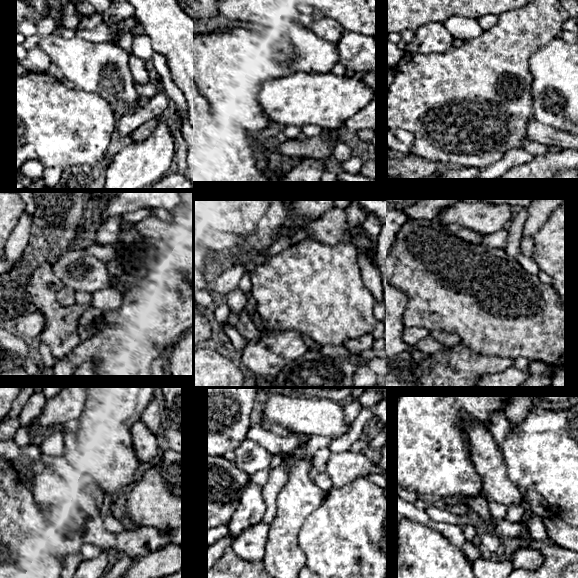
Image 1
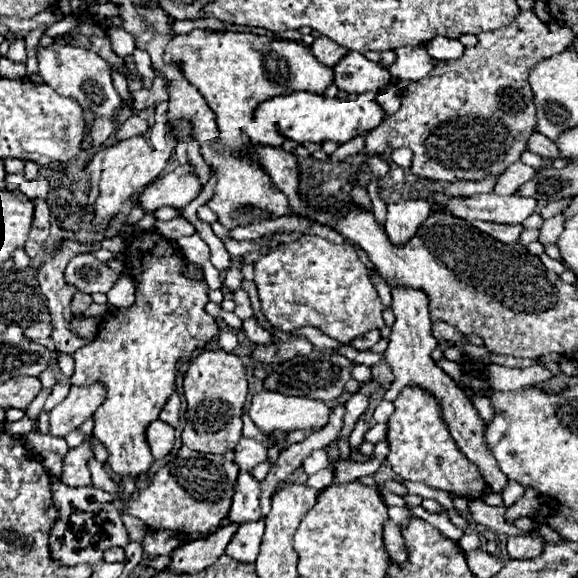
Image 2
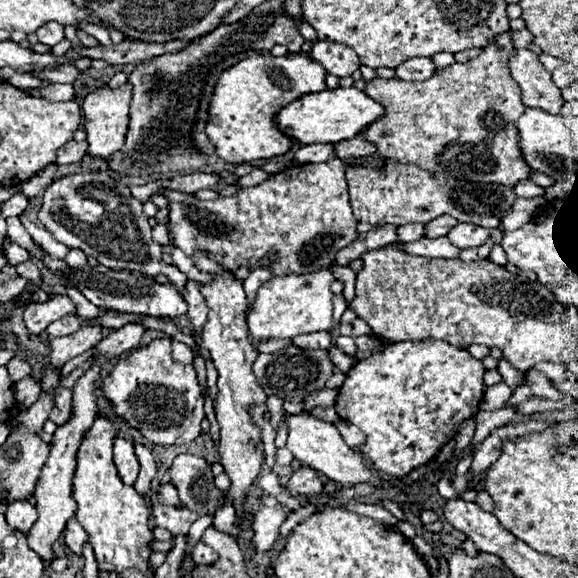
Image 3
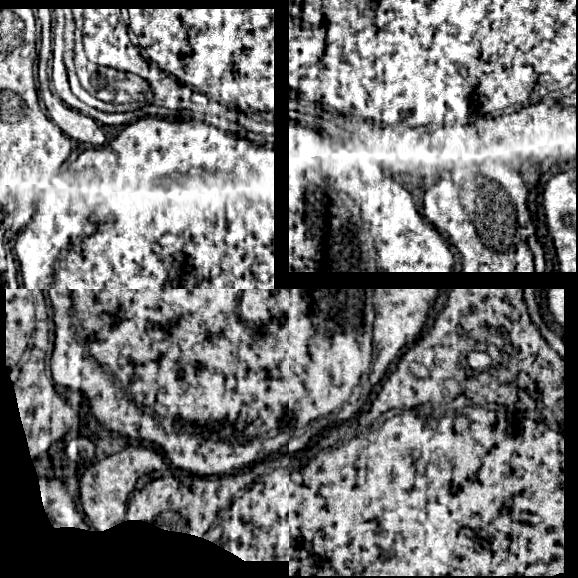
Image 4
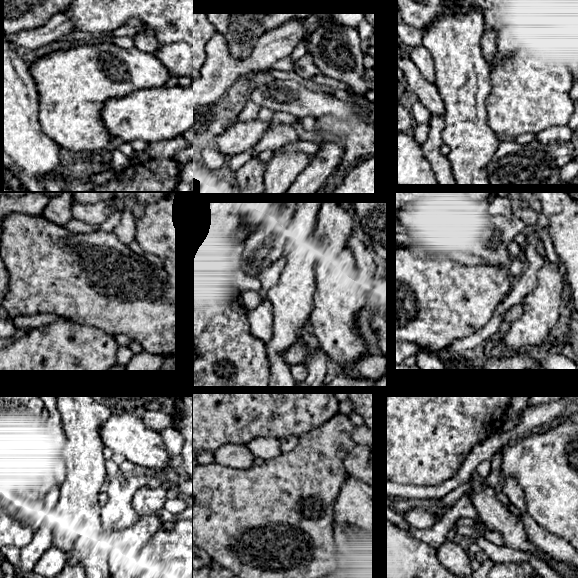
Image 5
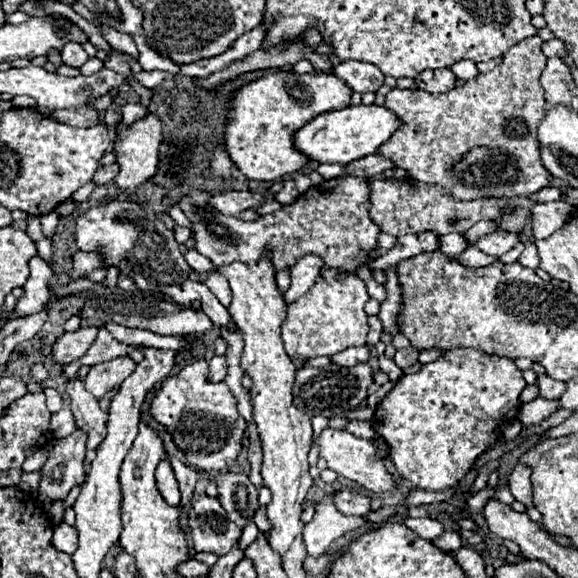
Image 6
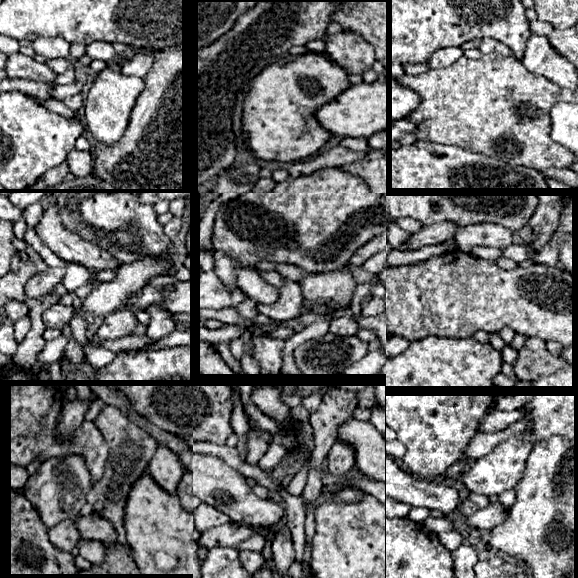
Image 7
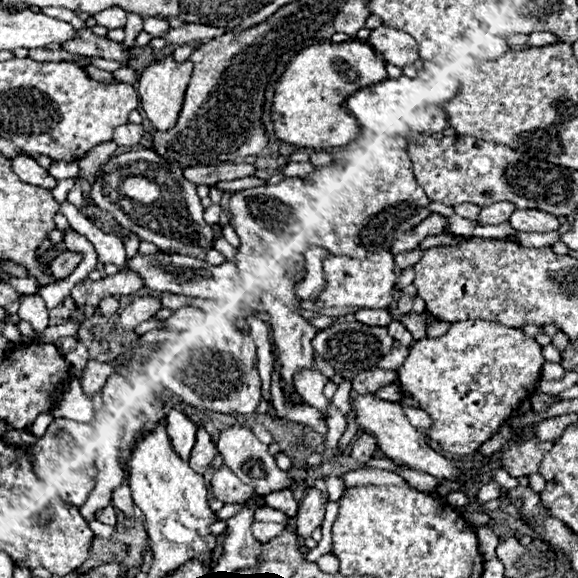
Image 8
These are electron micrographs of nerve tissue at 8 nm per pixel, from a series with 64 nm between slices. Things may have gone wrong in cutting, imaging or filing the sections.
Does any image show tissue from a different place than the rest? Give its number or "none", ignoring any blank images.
4

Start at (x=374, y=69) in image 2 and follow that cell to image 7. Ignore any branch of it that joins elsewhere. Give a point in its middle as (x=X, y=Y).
(x=352, y=53)

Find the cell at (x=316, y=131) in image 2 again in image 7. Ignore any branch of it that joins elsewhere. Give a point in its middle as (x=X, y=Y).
(x=365, y=109)

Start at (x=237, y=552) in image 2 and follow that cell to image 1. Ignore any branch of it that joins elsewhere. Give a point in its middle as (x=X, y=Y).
(x=251, y=545)

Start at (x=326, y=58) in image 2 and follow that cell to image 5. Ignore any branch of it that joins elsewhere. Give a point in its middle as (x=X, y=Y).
(x=144, y=43)

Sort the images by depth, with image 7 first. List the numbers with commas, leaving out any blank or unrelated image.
7, 8, 3, 6, 5, 1, 2

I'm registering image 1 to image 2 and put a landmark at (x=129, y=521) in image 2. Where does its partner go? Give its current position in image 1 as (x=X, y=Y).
(x=109, y=519)

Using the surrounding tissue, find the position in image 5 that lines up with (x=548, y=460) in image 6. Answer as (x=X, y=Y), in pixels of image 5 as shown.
(x=539, y=461)

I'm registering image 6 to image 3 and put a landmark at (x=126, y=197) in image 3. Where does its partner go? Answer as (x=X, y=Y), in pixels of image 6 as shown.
(x=156, y=221)

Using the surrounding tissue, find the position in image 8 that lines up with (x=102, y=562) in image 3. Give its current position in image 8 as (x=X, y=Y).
(x=156, y=532)

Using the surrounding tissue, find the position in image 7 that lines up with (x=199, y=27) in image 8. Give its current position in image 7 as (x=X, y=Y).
(x=140, y=46)

